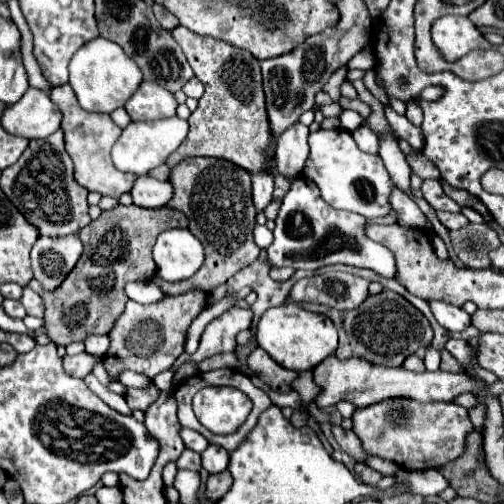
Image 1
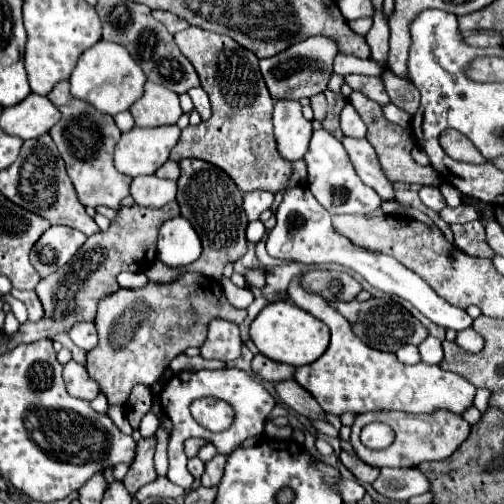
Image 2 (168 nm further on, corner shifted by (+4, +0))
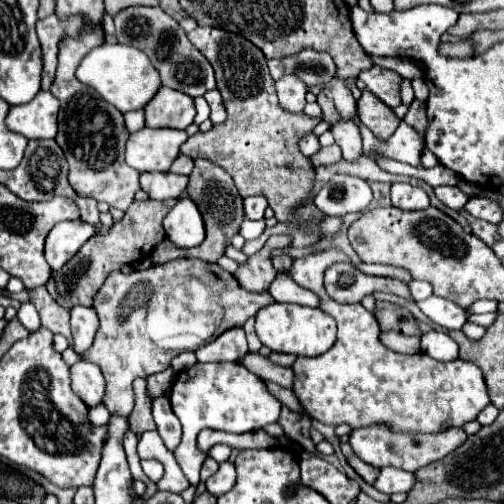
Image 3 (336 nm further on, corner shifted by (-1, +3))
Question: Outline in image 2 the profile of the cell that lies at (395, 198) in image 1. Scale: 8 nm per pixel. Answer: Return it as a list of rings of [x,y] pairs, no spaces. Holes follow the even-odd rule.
[[[345,136],[343,138],[343,146],[349,152],[349,158],[359,174],[359,178],[369,184],[383,200],[395,200],[395,190],[393,190],[393,182],[385,176],[375,148],[369,144],[367,138],[351,138]]]

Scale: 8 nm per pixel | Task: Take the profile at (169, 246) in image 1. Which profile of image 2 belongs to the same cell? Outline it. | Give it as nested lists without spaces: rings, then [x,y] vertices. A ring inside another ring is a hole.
[[[173,218],[159,228],[157,258],[169,268],[181,268],[201,256],[201,240],[189,220]]]

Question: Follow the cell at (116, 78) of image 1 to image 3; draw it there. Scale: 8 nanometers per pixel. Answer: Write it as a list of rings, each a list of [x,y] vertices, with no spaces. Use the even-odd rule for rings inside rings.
[[[108,41],[100,45],[98,49],[92,49],[80,63],[76,77],[94,87],[106,101],[110,101],[114,107],[118,107],[122,113],[134,111],[134,109],[144,109],[146,103],[158,93],[162,81],[154,65],[150,63],[148,55],[142,53],[140,49],[134,49],[130,45],[114,43]]]

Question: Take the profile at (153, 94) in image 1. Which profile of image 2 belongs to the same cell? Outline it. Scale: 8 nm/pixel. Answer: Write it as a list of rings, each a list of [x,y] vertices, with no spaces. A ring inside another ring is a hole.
[[[147,82],[143,96],[129,108],[137,126],[163,126],[175,124],[181,116],[179,96],[161,84]]]

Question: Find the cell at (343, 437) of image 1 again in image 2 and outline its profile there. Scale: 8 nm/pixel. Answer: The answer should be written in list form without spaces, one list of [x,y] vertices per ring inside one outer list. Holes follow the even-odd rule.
[[[279,382],[275,384],[275,390],[281,398],[283,404],[291,406],[295,412],[303,414],[309,420],[323,420],[325,412],[321,410],[321,406],[317,404],[317,400],[305,390],[301,388],[297,382]]]

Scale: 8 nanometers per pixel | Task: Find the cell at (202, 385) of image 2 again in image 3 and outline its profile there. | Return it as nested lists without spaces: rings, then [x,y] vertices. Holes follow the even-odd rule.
[[[196,363],[194,367],[180,371],[172,385],[170,403],[184,431],[182,443],[174,455],[192,485],[200,483],[200,469],[208,457],[208,453],[200,451],[196,445],[196,437],[202,429],[216,429],[226,433],[256,431],[268,423],[276,423],[282,407],[282,403],[268,393],[264,381],[240,363]]]

